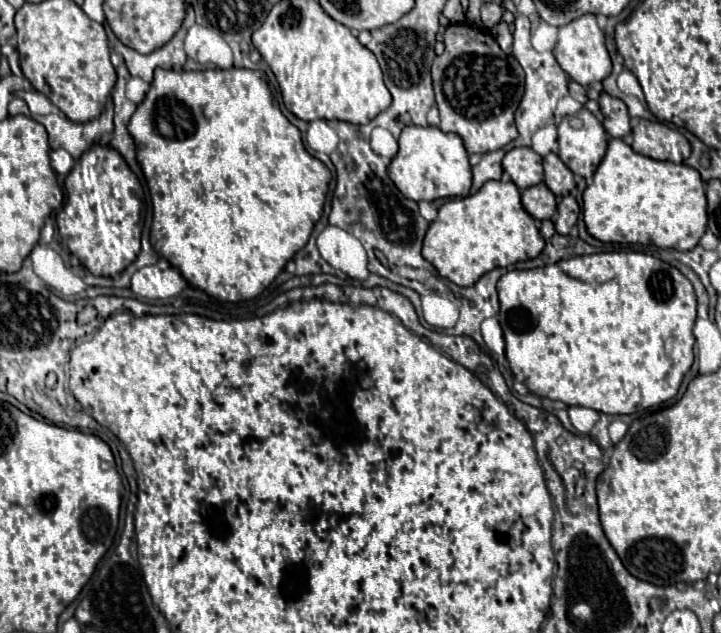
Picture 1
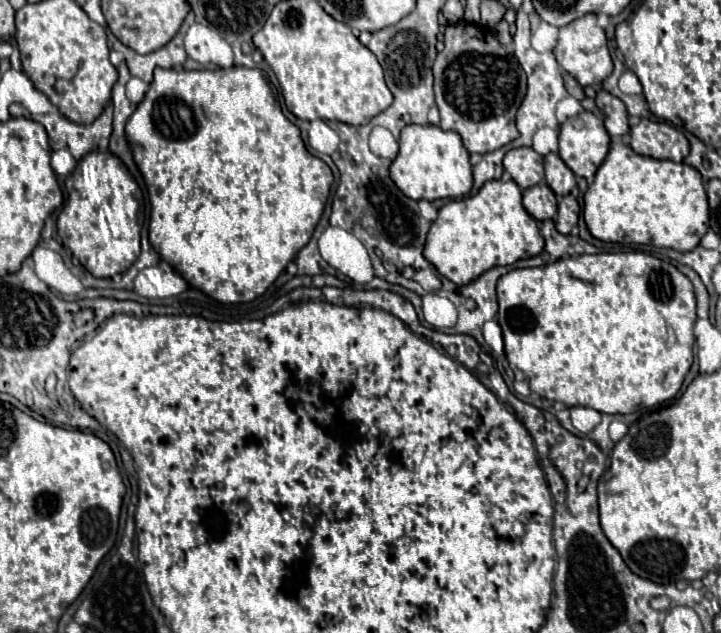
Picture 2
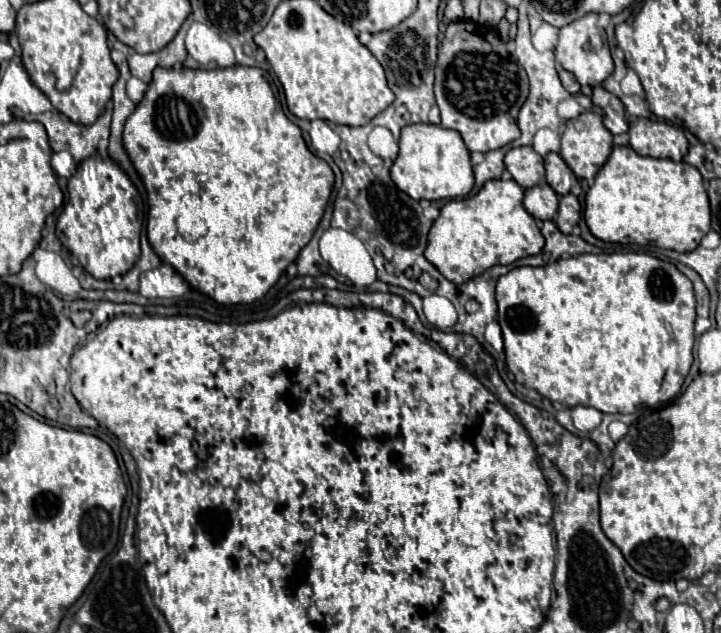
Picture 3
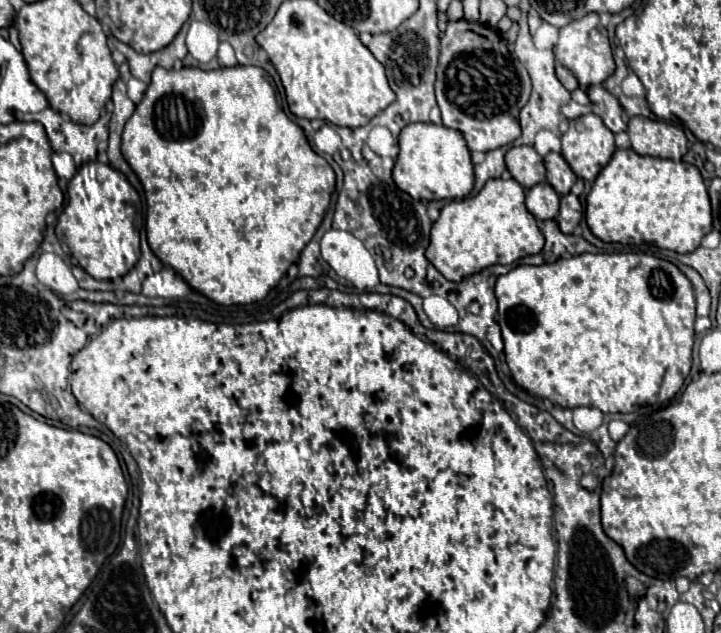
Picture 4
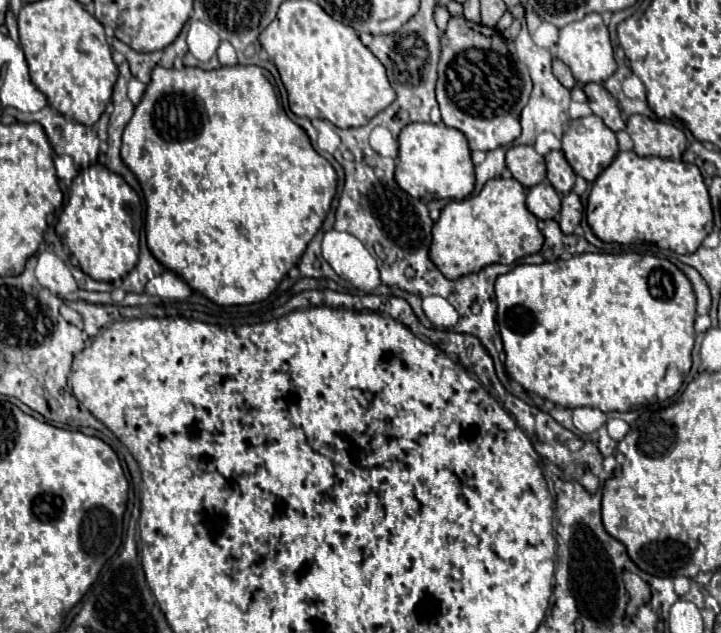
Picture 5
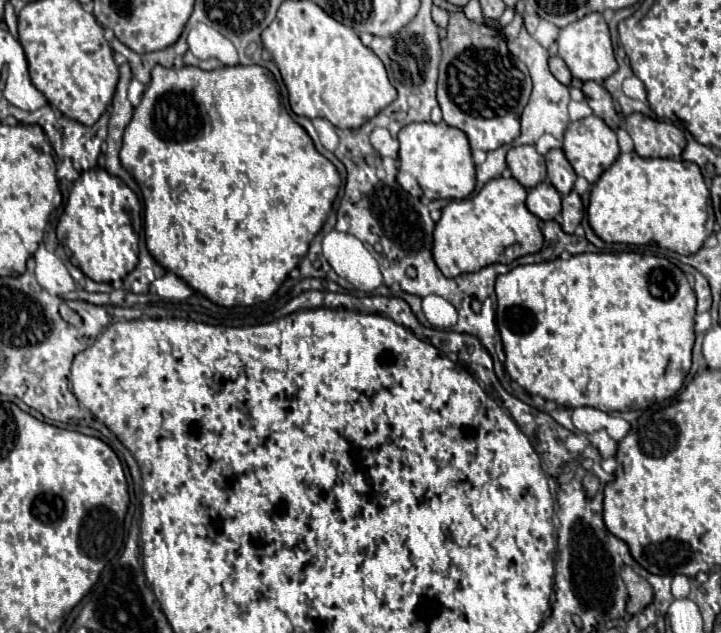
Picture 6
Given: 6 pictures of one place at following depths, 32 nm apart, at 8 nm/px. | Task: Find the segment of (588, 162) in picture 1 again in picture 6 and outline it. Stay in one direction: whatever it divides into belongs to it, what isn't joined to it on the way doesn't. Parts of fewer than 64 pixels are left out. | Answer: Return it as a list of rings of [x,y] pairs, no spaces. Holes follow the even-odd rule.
[[[588,116],[578,122],[572,122],[564,134],[564,144],[562,144],[562,150],[568,158],[568,162],[572,164],[574,172],[578,176],[584,176],[590,184],[594,184],[600,174],[612,166],[612,162],[616,160],[618,156],[618,142],[616,142],[616,132],[612,128],[608,128],[604,124],[604,120],[600,120],[598,116]]]

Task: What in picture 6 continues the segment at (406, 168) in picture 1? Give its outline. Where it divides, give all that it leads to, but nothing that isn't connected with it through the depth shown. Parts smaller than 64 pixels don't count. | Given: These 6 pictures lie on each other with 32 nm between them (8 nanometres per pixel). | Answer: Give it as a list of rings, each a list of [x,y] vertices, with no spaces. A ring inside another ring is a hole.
[[[420,122],[408,124],[398,134],[400,154],[398,154],[398,184],[414,198],[452,198],[462,200],[466,198],[476,184],[474,162],[470,156],[468,138],[458,128],[452,128],[444,122]]]

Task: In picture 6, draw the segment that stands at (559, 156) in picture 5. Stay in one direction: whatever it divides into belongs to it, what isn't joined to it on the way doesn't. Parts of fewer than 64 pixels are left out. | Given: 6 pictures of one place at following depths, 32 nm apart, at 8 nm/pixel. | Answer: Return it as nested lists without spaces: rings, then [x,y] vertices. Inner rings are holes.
[[[560,148],[550,150],[544,158],[546,158],[546,166],[548,166],[548,180],[554,184],[554,188],[562,196],[566,196],[574,188],[574,180],[576,180],[576,174],[574,174],[570,162],[566,160],[566,156]]]

